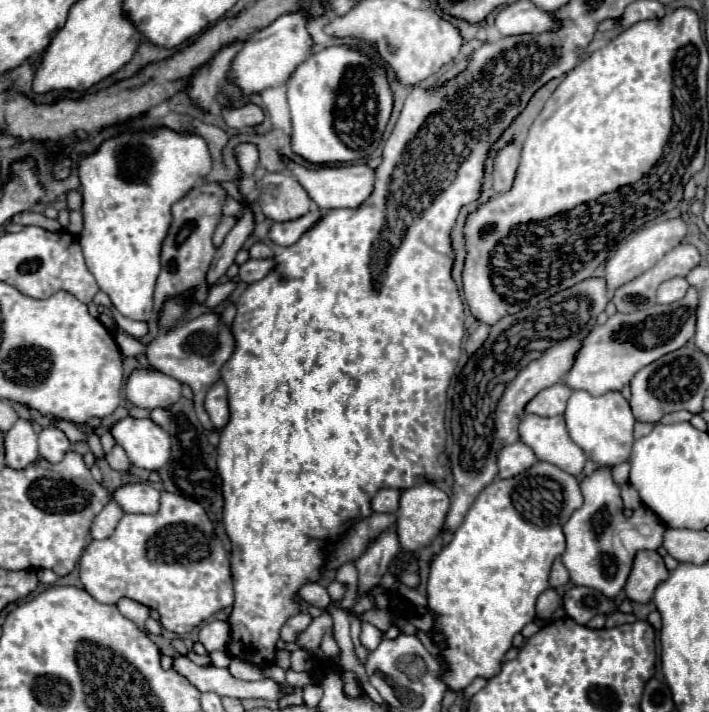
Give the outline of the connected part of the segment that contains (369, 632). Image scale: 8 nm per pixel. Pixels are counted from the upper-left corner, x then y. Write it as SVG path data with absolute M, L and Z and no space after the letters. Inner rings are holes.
M362 624L362 634L360 634L360 640L362 644L368 648L368 650L374 650L378 646L378 640L382 640L382 632L372 626L372 624Z

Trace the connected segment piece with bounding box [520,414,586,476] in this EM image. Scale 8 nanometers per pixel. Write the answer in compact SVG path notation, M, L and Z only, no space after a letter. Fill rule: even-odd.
M524 414L520 422L520 440L534 450L538 460L550 462L572 476L578 476L584 468L586 454L570 440L564 416L542 418L536 414Z

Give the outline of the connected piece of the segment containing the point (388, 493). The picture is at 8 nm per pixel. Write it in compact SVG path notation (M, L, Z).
M380 490L372 500L374 512L396 512L400 502L400 490Z

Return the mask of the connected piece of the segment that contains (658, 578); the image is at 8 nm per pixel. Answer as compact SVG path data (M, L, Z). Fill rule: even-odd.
M642 550L638 552L630 578L624 586L624 592L630 600L638 602L638 604L648 604L654 596L654 588L666 580L666 576L670 576L668 568L664 566L664 560L658 552L650 552L650 550Z

